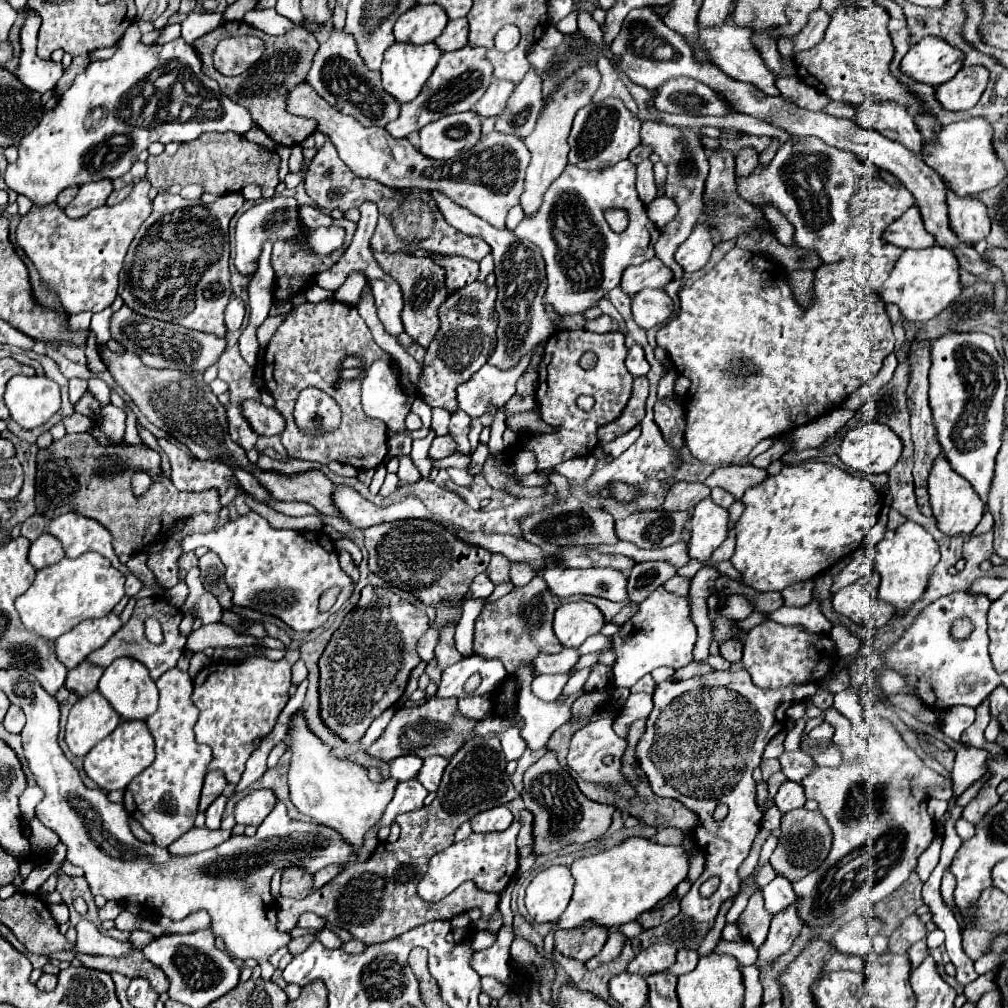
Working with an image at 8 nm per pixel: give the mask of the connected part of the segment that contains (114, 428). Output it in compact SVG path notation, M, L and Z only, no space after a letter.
M110 403L101 409L96 424L109 439L120 442L125 434L125 421L125 411Z

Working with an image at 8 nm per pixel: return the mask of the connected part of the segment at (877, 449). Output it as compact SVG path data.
M883 423L859 425L841 439L839 459L853 471L887 473L901 455L901 439Z

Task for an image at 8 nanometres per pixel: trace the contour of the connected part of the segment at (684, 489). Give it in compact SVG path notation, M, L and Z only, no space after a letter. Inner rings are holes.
M677 481L671 485L665 501L663 501L663 509L665 511L679 511L679 509L693 509L699 501L707 499L711 493L709 487L705 487L703 483L683 483Z

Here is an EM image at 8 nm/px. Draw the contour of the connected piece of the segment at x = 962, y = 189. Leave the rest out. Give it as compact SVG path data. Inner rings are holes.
M969 119L941 127L935 133L935 141L923 143L921 157L959 197L977 195L985 189L991 189L999 185L1005 175L1003 163L999 163L997 155L991 151L991 125L985 119Z

